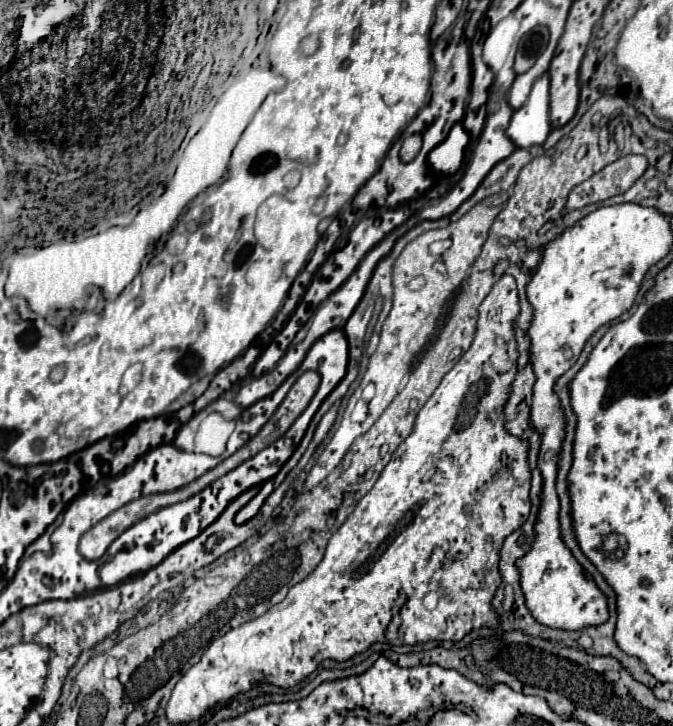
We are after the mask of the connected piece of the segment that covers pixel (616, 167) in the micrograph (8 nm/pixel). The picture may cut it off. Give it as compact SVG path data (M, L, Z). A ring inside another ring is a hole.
M625 155L617 159L569 193L565 213L625 193L645 173L647 167L649 163L643 155Z

